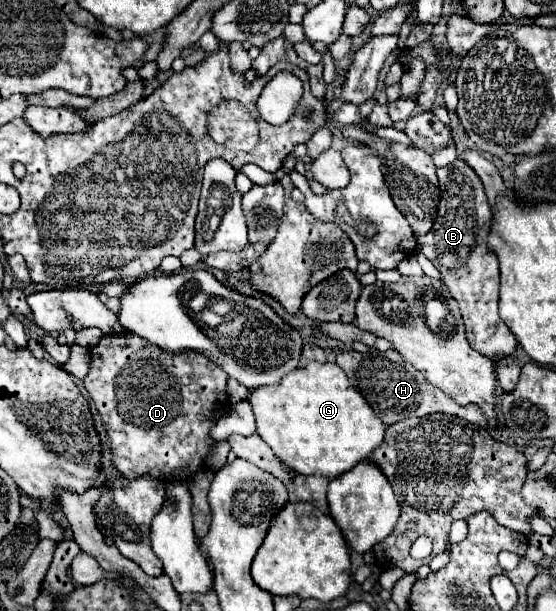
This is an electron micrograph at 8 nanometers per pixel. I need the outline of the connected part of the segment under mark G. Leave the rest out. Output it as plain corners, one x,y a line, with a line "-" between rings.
311,362
305,368
297,368
283,376
281,384
277,386
255,388
249,394
249,402
257,418
257,434
271,446
275,456
305,476
315,474
335,478
365,460
385,436
385,424
375,416
367,400
363,400
363,396
351,388
345,372
331,362

